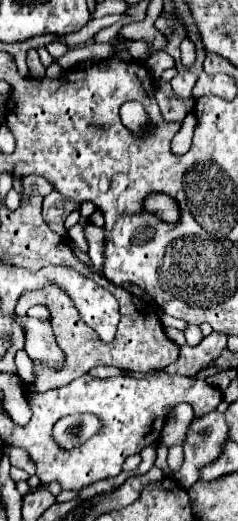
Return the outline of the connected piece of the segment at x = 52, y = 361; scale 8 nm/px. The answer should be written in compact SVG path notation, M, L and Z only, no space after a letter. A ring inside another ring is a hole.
M21 318L21 322L25 324L27 332L25 352L29 354L29 358L49 366L51 370L61 370L65 366L65 352L57 346L51 324L37 318Z

